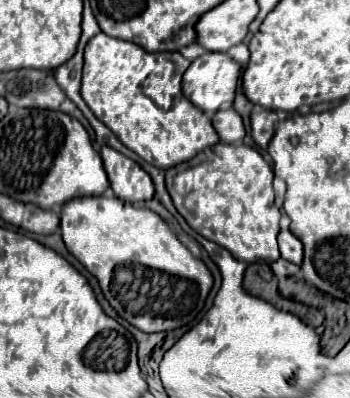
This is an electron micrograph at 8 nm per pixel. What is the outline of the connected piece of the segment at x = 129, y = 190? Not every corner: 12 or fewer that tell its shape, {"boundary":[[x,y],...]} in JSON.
{"boundary":[[112,147],[100,155],[118,199],[154,197],[154,183],[136,161]]}

